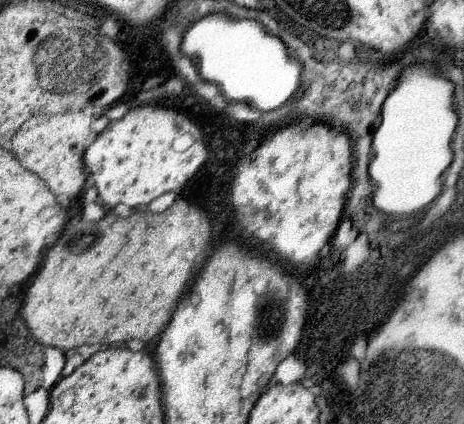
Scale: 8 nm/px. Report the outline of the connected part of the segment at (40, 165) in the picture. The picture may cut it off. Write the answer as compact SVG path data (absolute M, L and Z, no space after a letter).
M66 112L56 116L31 116L11 138L10 146L12 152L19 156L20 164L47 181L56 196L66 194L66 197L72 200L86 182L84 150L91 146L96 135L92 122L93 120L84 116L82 112Z

